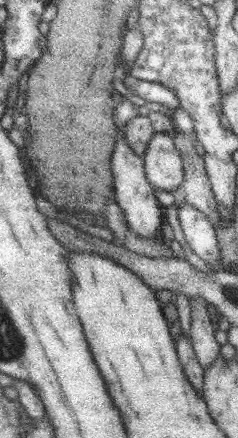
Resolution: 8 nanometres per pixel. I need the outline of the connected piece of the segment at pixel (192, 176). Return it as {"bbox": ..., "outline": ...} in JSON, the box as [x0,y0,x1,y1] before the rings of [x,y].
{"bbox":[170,125,222,226],"outline":[[[174,125],[170,134],[182,159],[183,179],[180,188],[185,193],[184,200],[203,213],[211,224],[218,226],[222,217],[216,210],[217,201],[204,170],[204,161],[195,152],[193,138],[181,133]]]}

